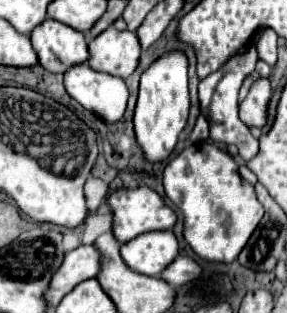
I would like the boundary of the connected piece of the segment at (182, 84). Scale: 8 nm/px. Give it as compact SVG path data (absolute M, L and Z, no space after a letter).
M176 49L158 57L140 77L140 95L134 113L136 141L144 151L144 157L152 163L164 161L178 143L190 111L188 97L188 57L184 51Z

